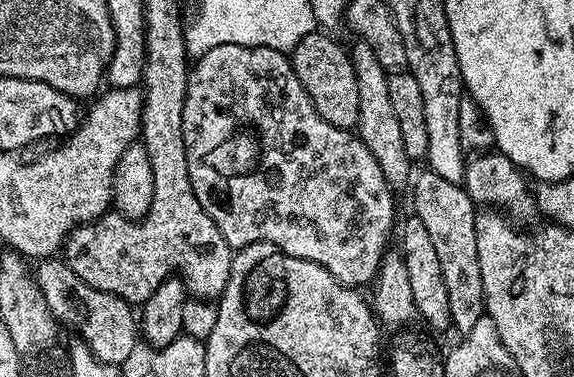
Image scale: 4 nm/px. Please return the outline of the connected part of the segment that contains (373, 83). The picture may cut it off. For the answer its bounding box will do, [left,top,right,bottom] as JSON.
[349,39,412,191]

